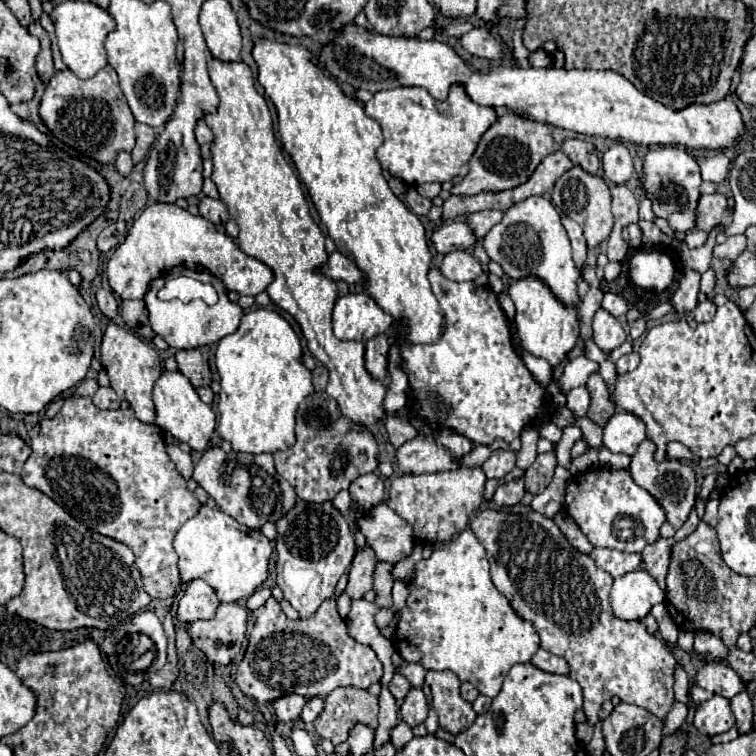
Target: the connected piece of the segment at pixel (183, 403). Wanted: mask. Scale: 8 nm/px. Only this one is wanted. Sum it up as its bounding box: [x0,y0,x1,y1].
[152,370,216,450]

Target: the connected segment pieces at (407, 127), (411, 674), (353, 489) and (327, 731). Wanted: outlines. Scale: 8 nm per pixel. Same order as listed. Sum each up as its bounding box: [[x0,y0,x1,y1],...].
[[364,84,496,186],[392,652,426,688],[350,472,384,508],[316,688,378,746]]

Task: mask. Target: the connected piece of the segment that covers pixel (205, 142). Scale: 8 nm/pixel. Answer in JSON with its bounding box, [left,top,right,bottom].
[194,120,214,158]

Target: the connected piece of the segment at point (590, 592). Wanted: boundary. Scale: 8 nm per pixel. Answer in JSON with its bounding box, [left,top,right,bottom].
[470,508,676,724]

